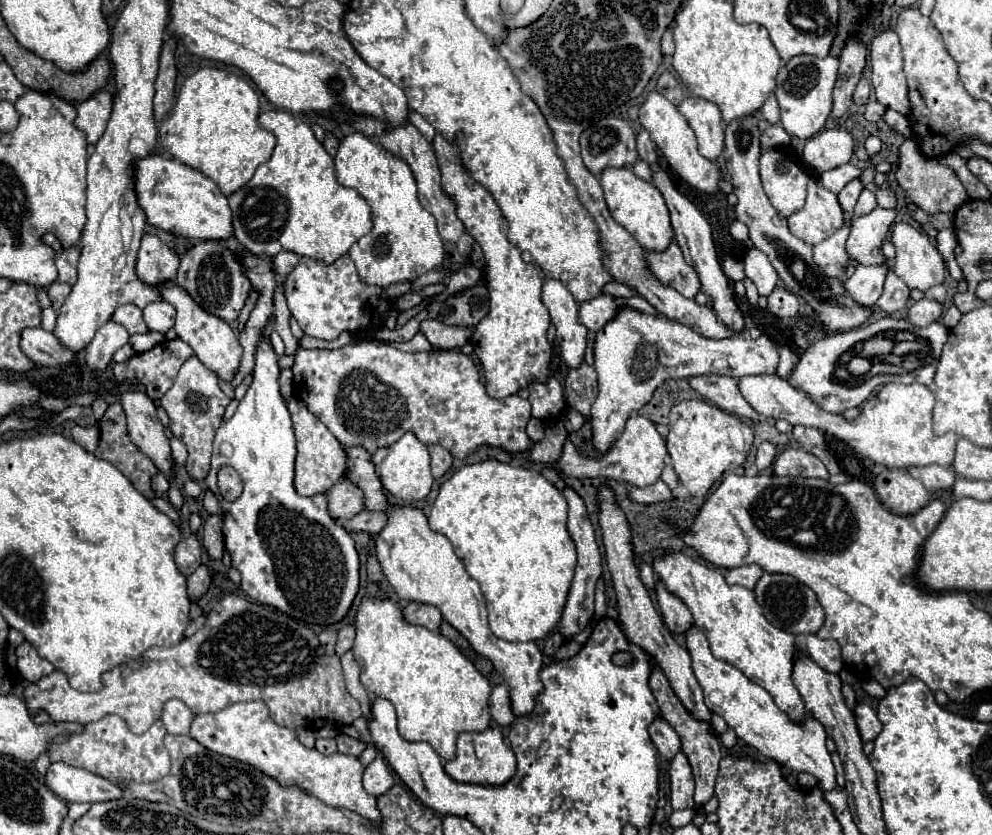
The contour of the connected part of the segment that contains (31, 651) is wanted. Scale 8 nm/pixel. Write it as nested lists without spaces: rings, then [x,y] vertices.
[[[23,641],[19,647],[15,647],[15,655],[17,655],[17,671],[29,683],[35,683],[45,675],[51,675],[51,671],[55,671],[55,667],[49,661],[41,659],[37,655],[35,647],[27,641]]]

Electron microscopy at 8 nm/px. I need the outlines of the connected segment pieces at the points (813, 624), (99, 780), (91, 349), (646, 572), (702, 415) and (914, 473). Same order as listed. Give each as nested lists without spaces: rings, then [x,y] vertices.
[[[765,573],[755,587],[755,597],[757,597],[757,603],[763,607],[763,613],[765,613],[767,621],[773,623],[775,627],[779,627],[781,631],[791,633],[791,635],[817,633],[821,629],[823,621],[825,621],[823,607],[819,605],[815,593],[791,575]]]
[[[51,763],[47,771],[47,787],[67,803],[97,803],[123,797],[123,789],[115,783],[67,763]]]
[[[107,321],[99,327],[97,335],[85,351],[85,361],[95,373],[105,371],[113,363],[113,353],[129,341],[129,333],[115,321]]]
[[[649,563],[639,565],[639,575],[641,575],[641,581],[645,583],[647,589],[655,587],[655,573],[653,573],[653,567]]]
[[[683,401],[671,409],[667,451],[673,459],[681,485],[693,497],[705,497],[711,485],[731,467],[743,465],[753,443],[753,431],[747,423],[721,411],[707,401]]]
[[[943,465],[907,467],[907,473],[911,477],[915,477],[915,479],[919,479],[929,491],[949,489],[955,483],[955,471],[953,471],[953,467],[943,467]]]

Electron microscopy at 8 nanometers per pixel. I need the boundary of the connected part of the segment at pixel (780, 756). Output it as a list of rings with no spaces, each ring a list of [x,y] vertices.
[[[691,627],[687,631],[687,649],[693,659],[695,677],[705,693],[705,704],[712,712],[719,713],[729,727],[735,729],[741,741],[797,773],[811,773],[813,777],[817,777],[817,787],[821,791],[831,791],[837,787],[831,753],[825,747],[827,733],[813,715],[807,715],[803,721],[789,719],[789,715],[775,705],[773,697],[761,685],[747,679],[731,663],[715,659],[709,649],[707,637],[697,627]]]

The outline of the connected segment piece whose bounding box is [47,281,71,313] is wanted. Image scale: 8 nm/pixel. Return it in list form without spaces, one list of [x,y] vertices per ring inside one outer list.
[[[55,281],[55,283],[47,289],[47,295],[49,295],[49,299],[51,299],[51,305],[53,305],[55,313],[59,313],[61,305],[63,305],[63,301],[65,301],[65,297],[67,297],[69,293],[71,293],[71,287],[69,287],[67,283],[59,283],[59,281]]]

